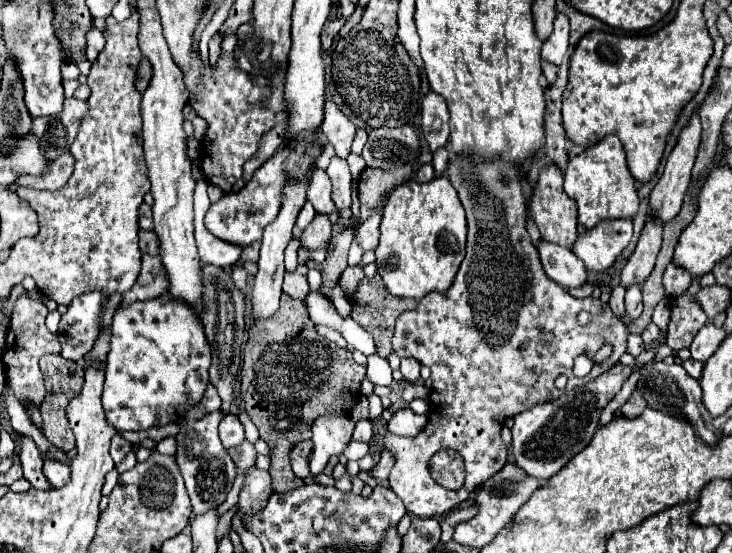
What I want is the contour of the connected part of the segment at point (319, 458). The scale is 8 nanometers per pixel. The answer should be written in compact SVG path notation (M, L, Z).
M319 416L313 422L313 456L309 462L311 474L317 476L323 472L331 456L339 456L349 444L355 422L349 416Z

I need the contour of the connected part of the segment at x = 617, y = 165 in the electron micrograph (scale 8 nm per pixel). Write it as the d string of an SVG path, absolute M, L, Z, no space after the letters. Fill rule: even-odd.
M605 136L601 142L585 148L579 156L569 160L565 170L565 192L579 206L579 222L585 228L593 228L603 220L633 218L639 208L639 196L635 180L627 170L625 150L617 136Z

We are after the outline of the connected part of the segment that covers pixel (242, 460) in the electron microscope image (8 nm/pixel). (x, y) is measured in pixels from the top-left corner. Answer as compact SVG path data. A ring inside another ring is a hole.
M245 440L243 444L239 444L237 448L231 448L229 454L231 454L233 462L237 464L237 468L239 468L241 472L247 470L247 468L251 468L251 466L255 466L257 452L255 452L255 446L253 446L249 440Z

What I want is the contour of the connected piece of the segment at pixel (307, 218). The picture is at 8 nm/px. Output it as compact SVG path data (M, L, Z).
M305 202L305 206L303 206L303 210L299 212L297 217L297 228L303 231L314 219L317 212L315 208L313 208L313 204L309 204L309 202Z

